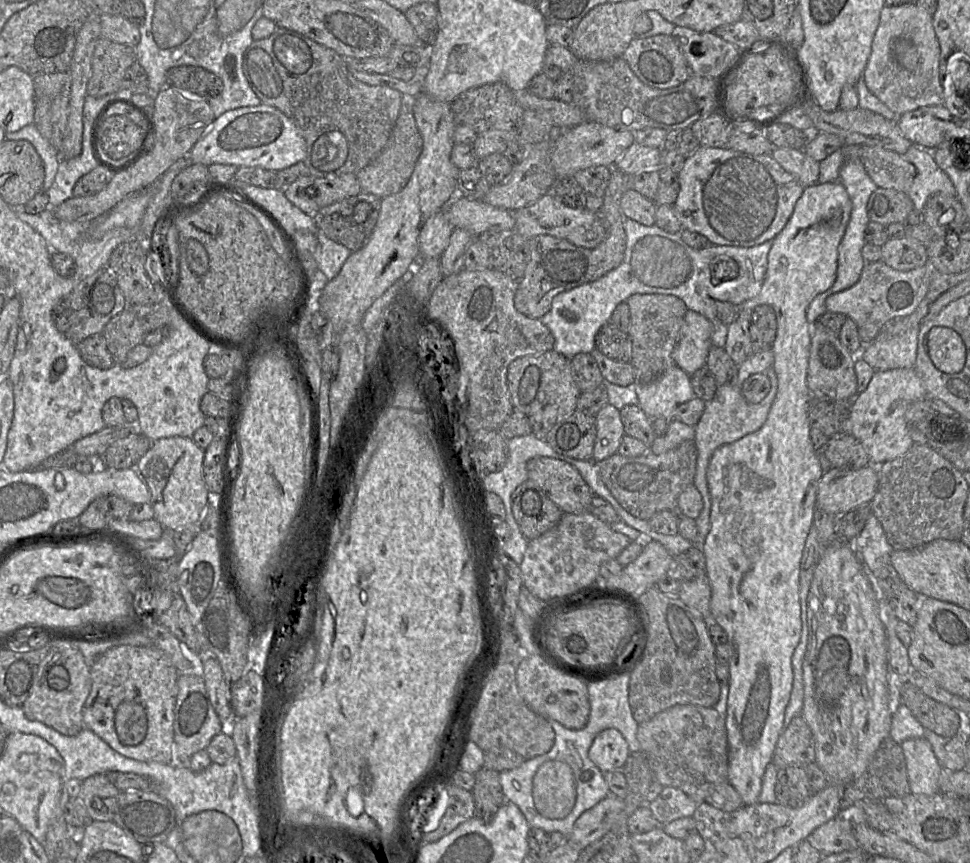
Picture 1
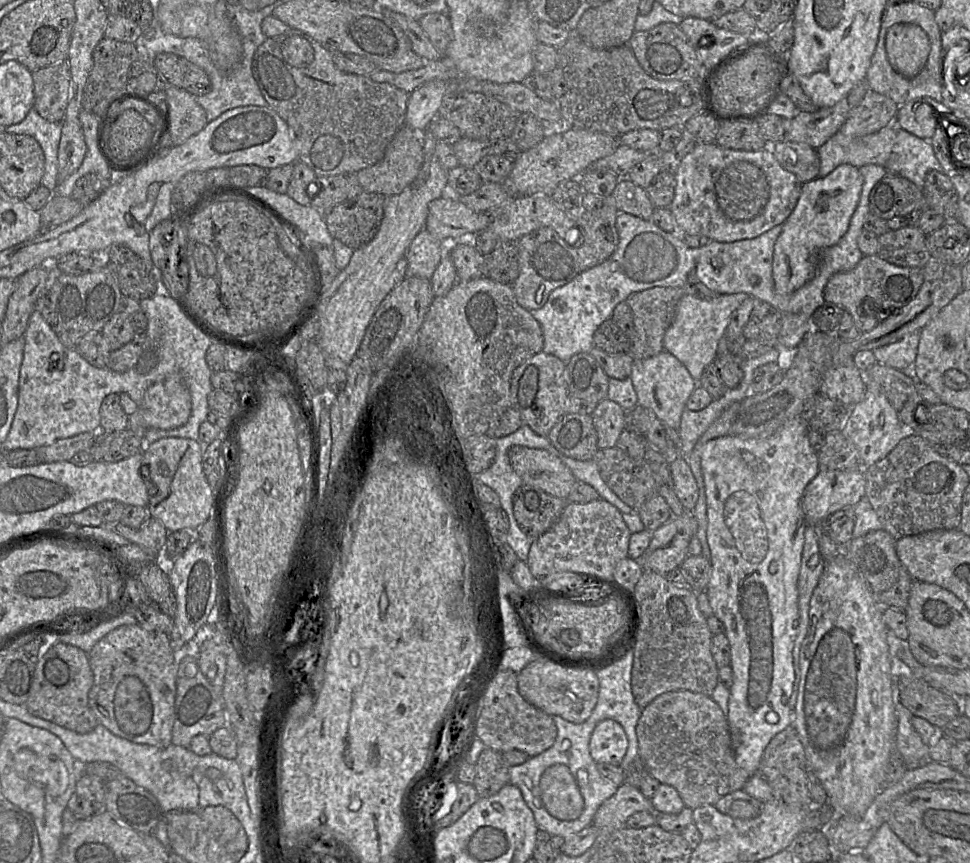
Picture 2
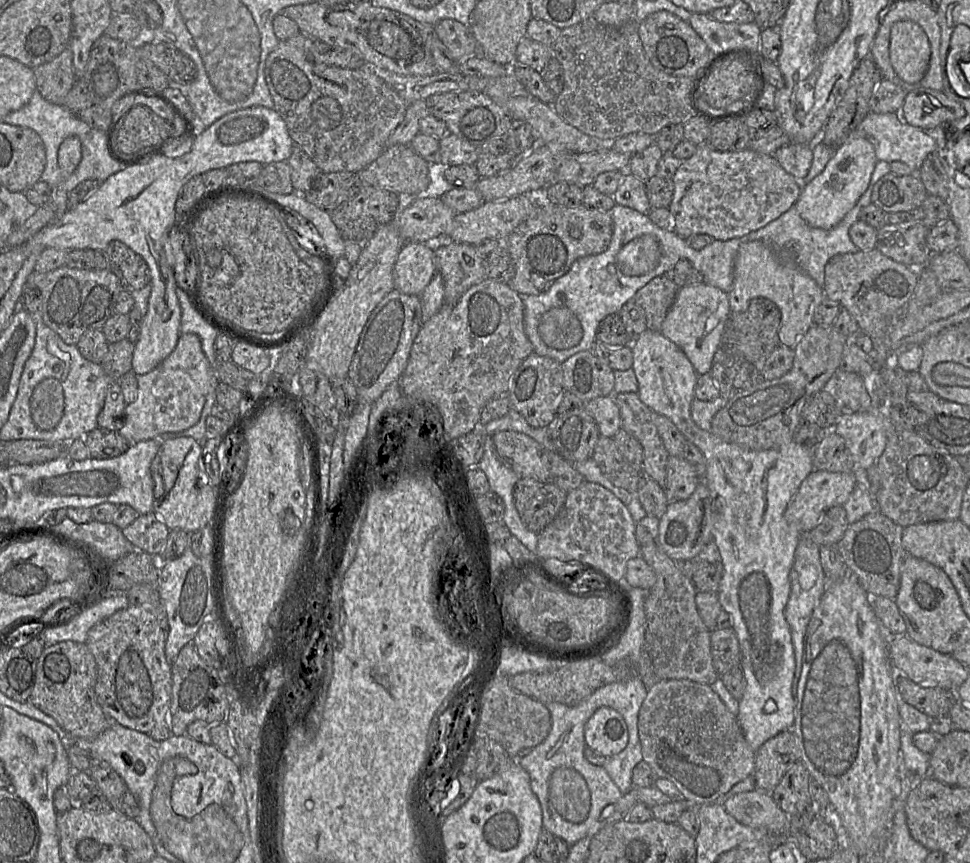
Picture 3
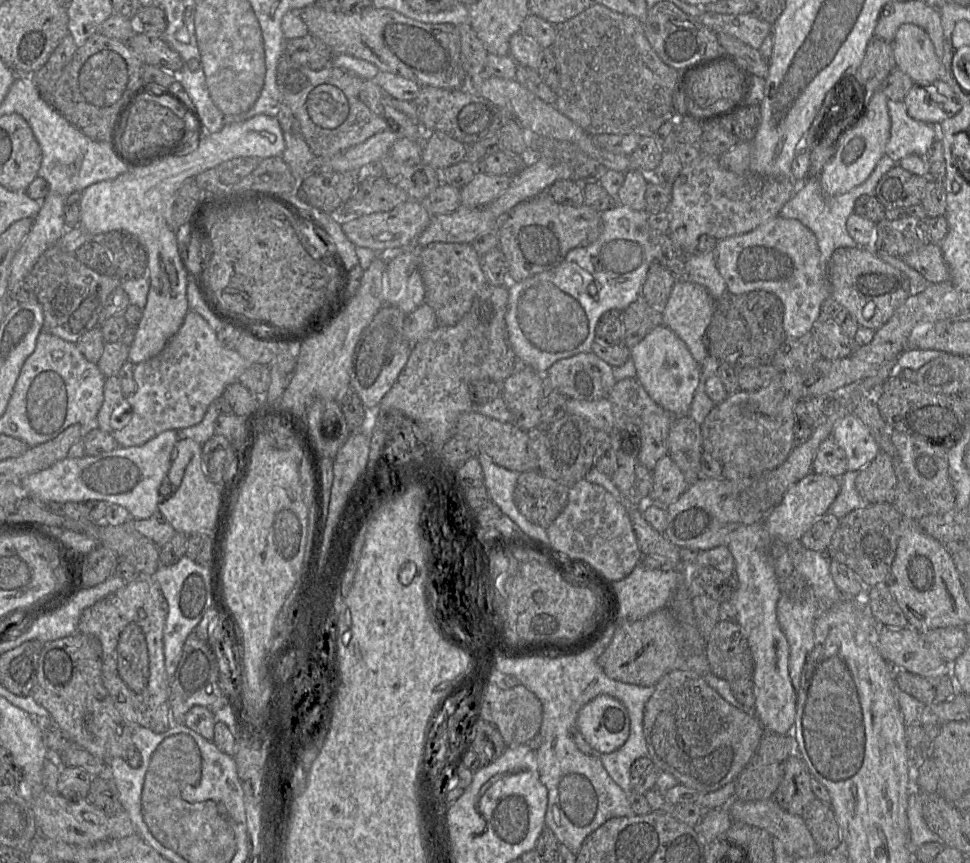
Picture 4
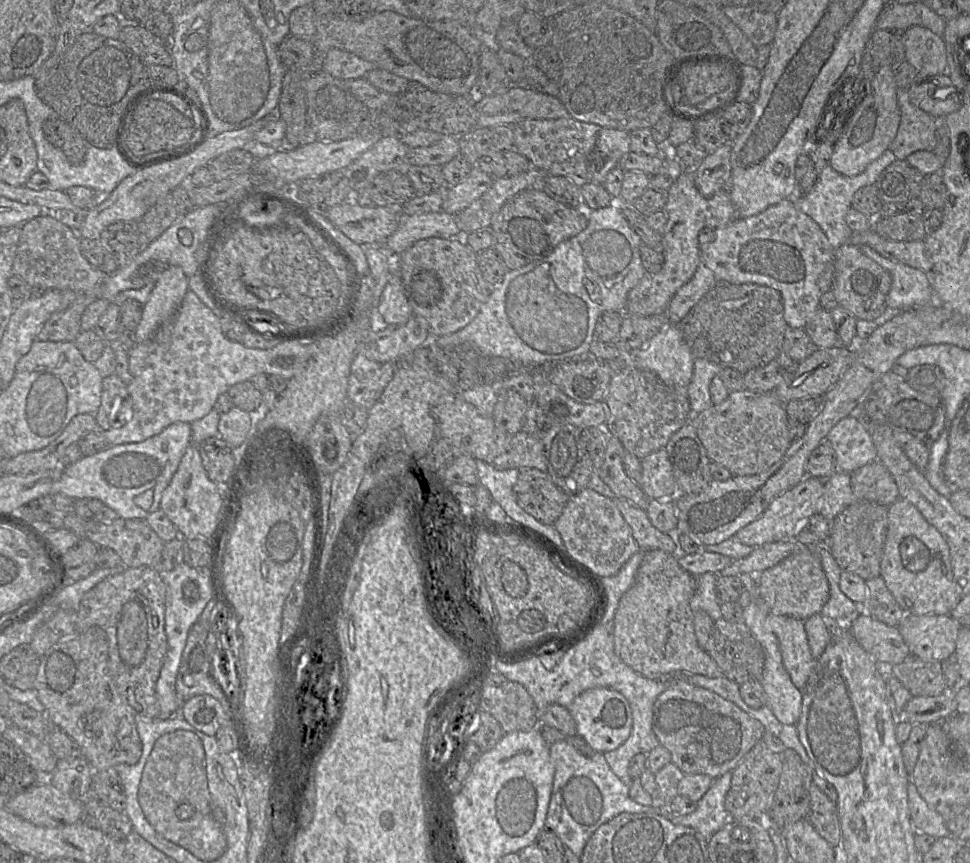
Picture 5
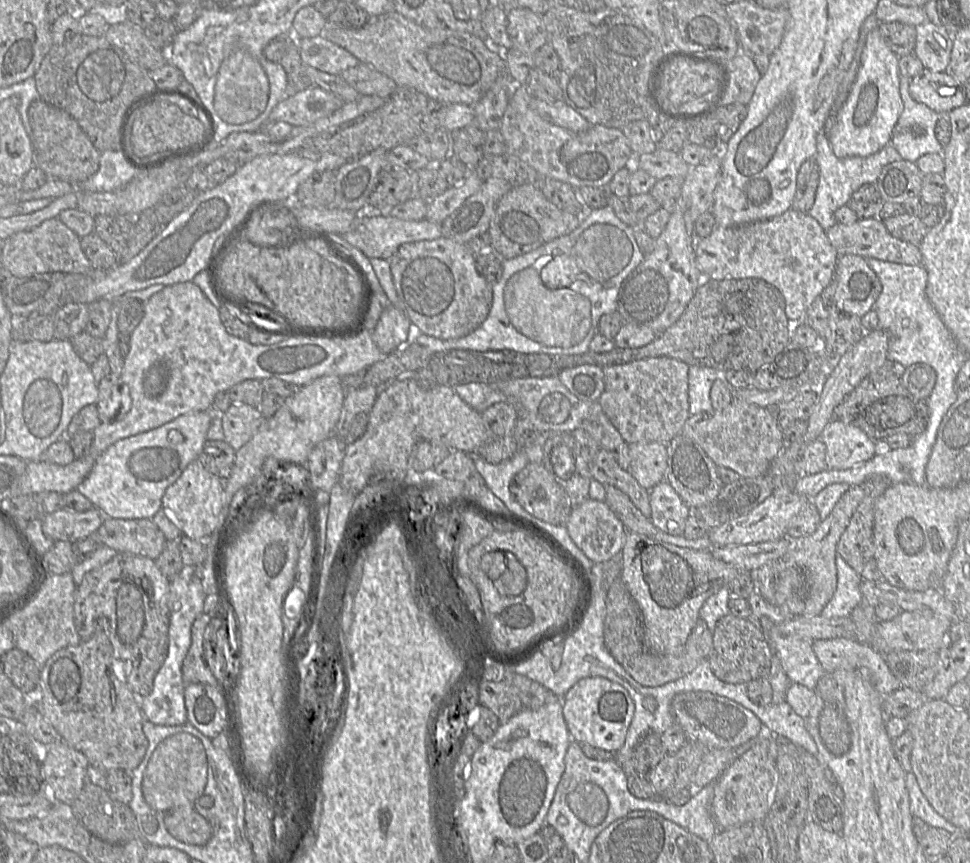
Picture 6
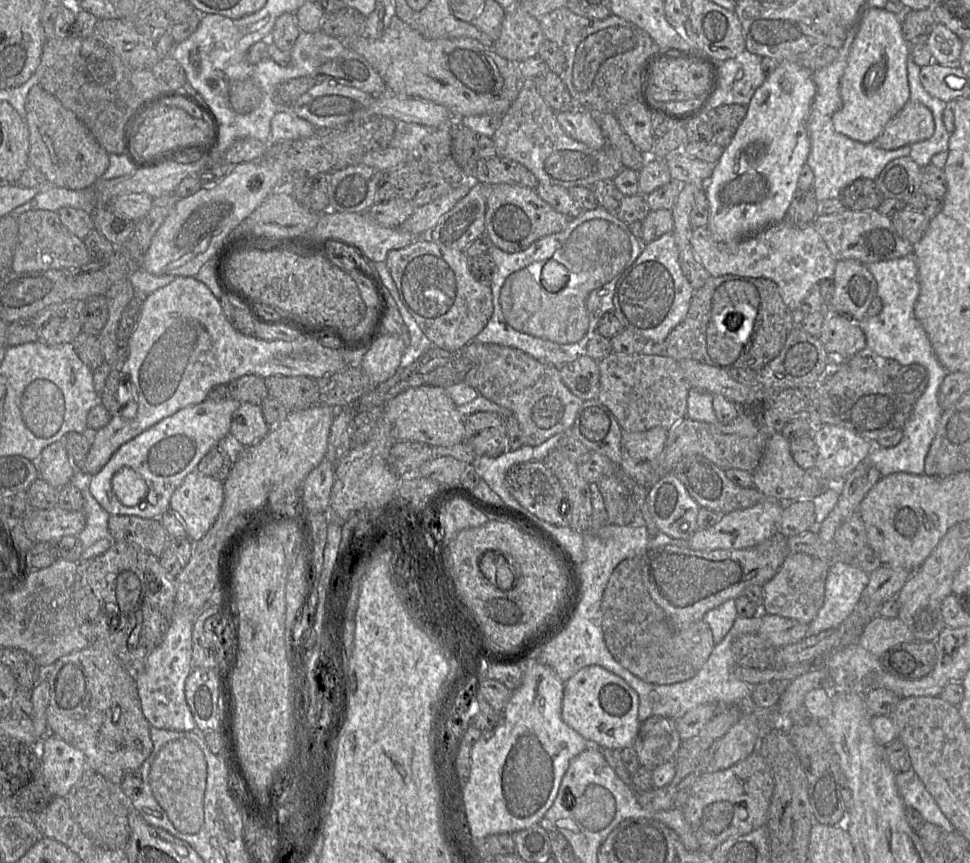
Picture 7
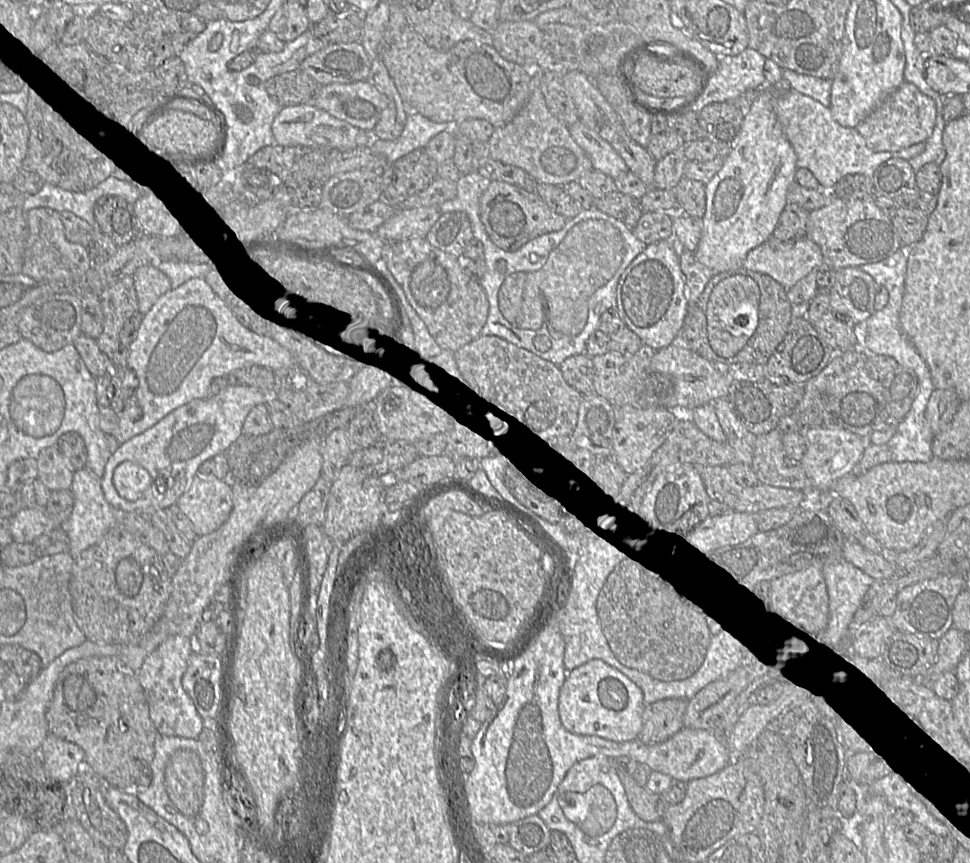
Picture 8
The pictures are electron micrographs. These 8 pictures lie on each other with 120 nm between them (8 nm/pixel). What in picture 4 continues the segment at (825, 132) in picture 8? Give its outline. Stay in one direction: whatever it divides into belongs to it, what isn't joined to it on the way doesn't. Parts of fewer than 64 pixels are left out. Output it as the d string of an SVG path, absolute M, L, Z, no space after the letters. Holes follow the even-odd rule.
M884 154L864 183L849 192L839 195L827 195L822 190L819 177L808 176L807 179L798 181L796 193L784 205L779 215L788 219L796 219L809 228L817 239L821 257L828 263L836 249L841 247L858 247L858 244L851 238L847 231L847 219L854 213L856 200L862 195L874 195L875 187L881 177L893 168L895 164L889 156Z

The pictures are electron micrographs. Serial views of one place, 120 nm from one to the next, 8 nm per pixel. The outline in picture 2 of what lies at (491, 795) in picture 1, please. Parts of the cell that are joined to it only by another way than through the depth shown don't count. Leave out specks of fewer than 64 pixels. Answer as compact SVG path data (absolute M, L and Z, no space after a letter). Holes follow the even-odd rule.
M484 748L475 764L475 787L479 798L496 794L509 783L509 766L502 753Z

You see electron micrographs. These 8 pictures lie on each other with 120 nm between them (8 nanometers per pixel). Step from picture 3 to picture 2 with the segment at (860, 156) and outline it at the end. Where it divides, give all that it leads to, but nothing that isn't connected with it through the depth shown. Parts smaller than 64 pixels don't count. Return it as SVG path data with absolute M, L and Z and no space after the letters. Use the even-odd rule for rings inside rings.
M841 164L827 176L802 185L796 207L782 224L782 232L774 245L772 274L779 294L790 295L813 278L820 252L837 244L847 232L863 182L859 168Z

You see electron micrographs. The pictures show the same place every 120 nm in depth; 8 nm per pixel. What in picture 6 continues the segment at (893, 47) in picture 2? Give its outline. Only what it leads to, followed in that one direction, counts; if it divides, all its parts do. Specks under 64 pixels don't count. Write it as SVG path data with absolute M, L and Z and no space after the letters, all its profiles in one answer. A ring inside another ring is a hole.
M932 22L916 26L916 43L913 54L923 67L932 72L944 72L950 63L953 39L946 29Z

